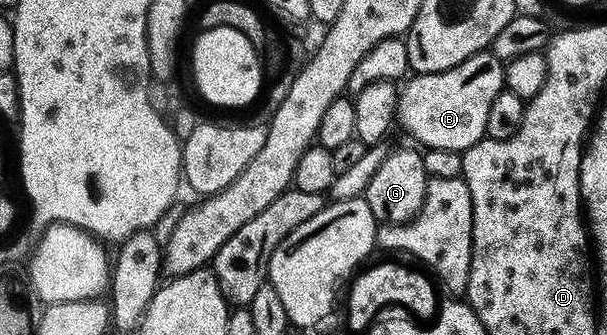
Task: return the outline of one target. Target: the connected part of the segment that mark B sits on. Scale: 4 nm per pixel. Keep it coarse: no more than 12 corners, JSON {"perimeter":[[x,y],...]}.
{"perimeter":[[486,49],[400,88],[401,123],[422,148],[486,138],[505,63]]}

